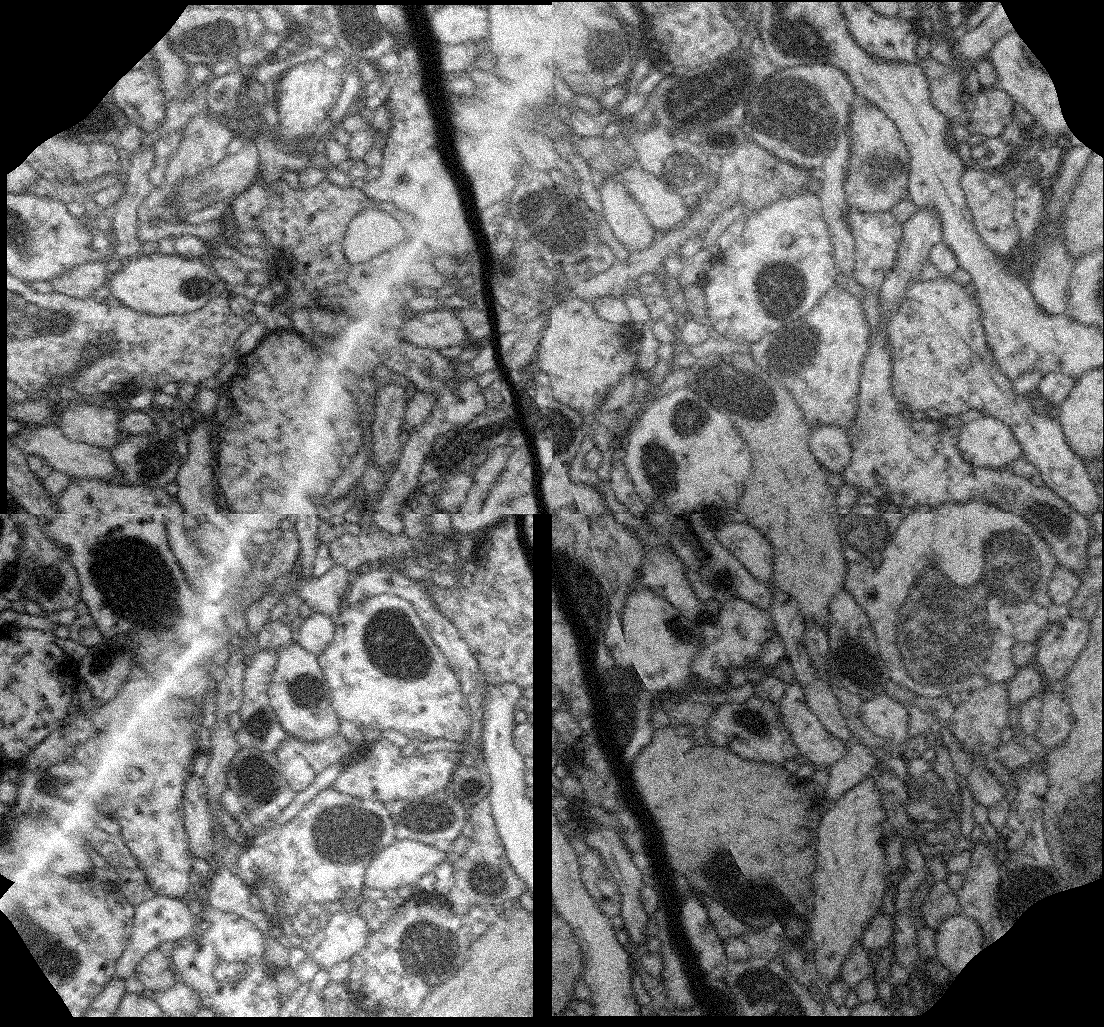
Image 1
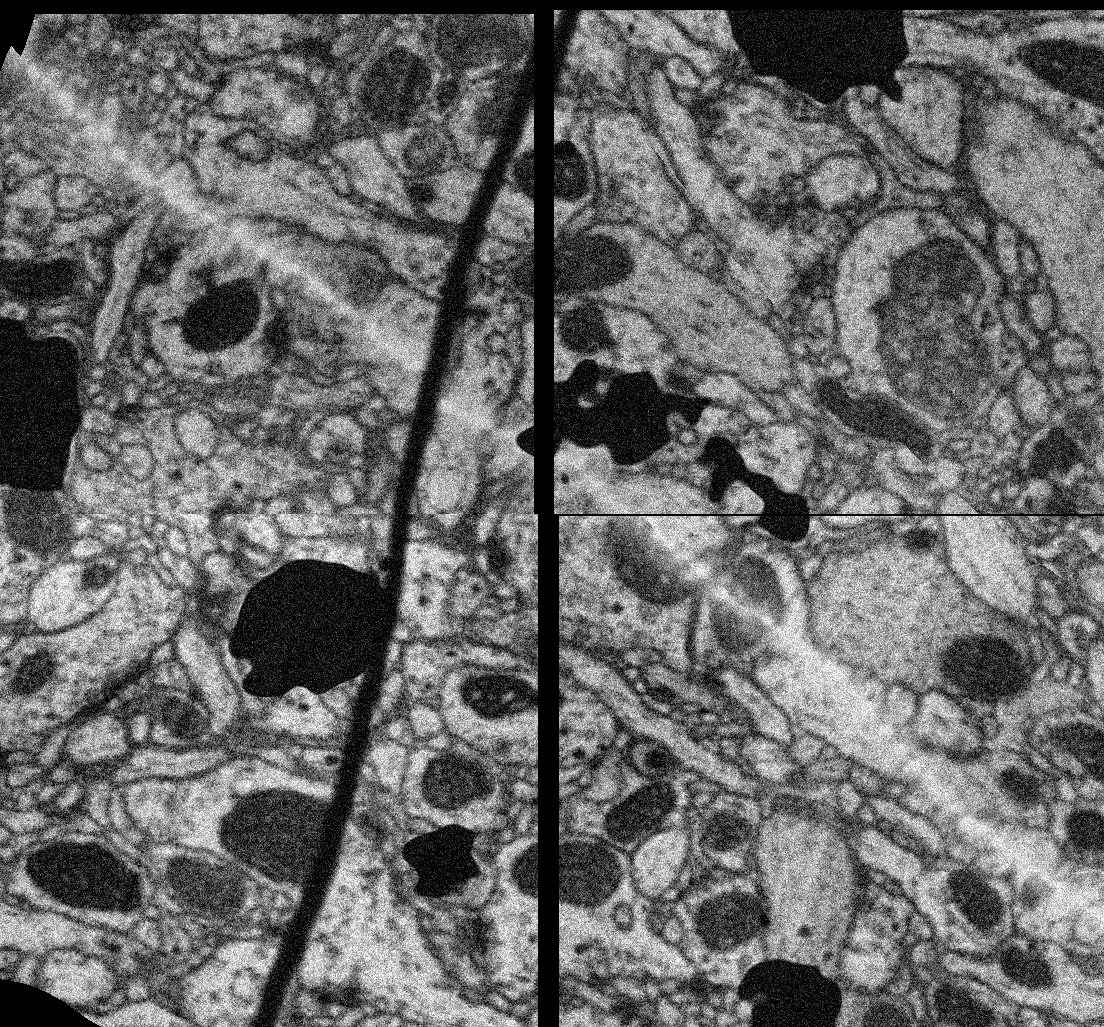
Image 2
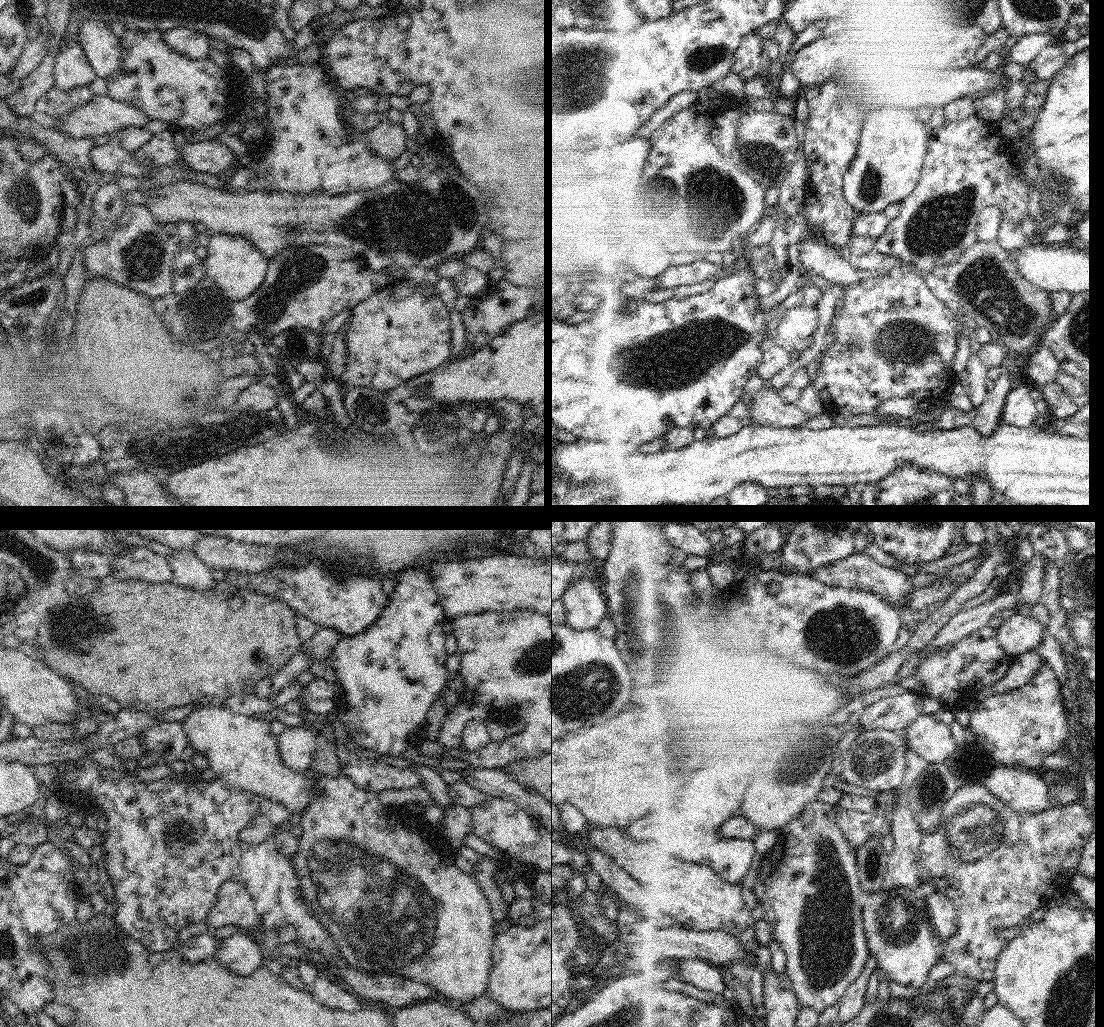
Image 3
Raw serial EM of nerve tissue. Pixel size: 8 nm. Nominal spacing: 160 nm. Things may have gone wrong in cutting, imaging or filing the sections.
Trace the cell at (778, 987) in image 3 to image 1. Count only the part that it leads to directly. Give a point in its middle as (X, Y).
(993, 112)

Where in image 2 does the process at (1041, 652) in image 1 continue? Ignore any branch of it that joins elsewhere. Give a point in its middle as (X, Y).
(1040, 308)

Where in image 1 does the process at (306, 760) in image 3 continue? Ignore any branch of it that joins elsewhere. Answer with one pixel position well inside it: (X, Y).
(887, 717)

